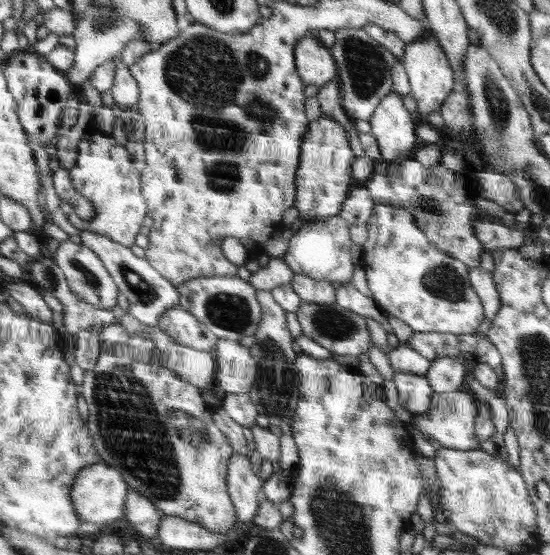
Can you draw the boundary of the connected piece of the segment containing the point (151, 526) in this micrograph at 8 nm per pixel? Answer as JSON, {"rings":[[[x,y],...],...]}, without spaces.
{"rings":[[[132,489],[127,494],[127,513],[125,515],[140,537],[150,539],[157,537],[157,530],[164,514],[149,498]]]}

